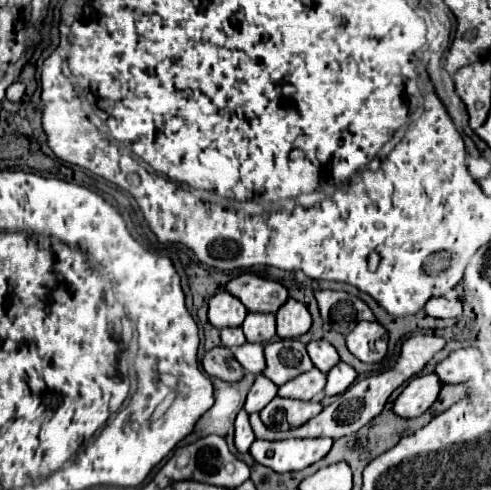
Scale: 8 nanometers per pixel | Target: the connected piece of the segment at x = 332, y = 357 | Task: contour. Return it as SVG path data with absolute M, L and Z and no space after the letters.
M317 340L317 342L309 342L307 344L307 352L313 360L313 366L319 370L319 372L329 372L337 362L339 362L339 356L335 352L335 348L327 342L327 340Z

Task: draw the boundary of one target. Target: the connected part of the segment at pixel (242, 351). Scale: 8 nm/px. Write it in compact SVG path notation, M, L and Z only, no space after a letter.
M245 342L243 346L239 346L237 350L233 350L235 360L243 366L245 372L251 374L261 374L265 368L265 358L263 358L263 344L249 344Z

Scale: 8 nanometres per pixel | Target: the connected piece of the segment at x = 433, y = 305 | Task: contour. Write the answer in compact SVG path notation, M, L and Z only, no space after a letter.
M441 296L441 298L433 298L429 300L429 304L425 306L427 316L431 318L457 318L461 316L461 302L453 296Z

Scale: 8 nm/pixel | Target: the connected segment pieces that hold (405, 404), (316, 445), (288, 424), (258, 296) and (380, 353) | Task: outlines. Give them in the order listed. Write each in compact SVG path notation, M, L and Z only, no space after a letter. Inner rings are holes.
M435 374L417 376L397 396L393 404L393 412L397 412L397 416L401 418L417 418L437 400L439 390L441 390L441 384Z
M291 438L281 442L255 440L249 452L257 464L263 464L273 472L285 474L315 464L331 450L331 444L333 440L329 438Z
M277 396L259 412L259 416L261 422L271 430L291 430L303 426L321 410L323 406L319 402L301 402L301 400L289 400Z
M241 274L229 280L227 290L237 296L249 312L275 314L289 300L285 286L255 274Z
M359 322L347 336L349 352L365 364L381 362L387 354L387 332L377 322Z

